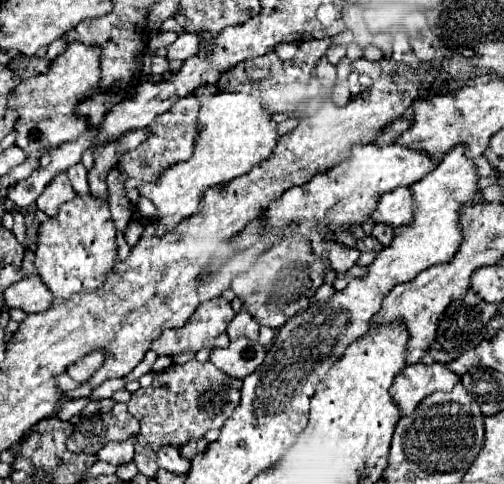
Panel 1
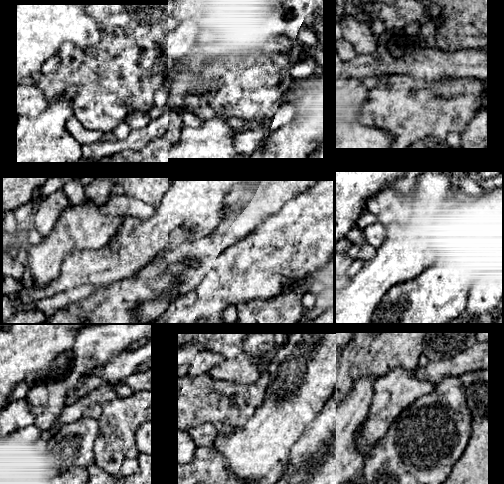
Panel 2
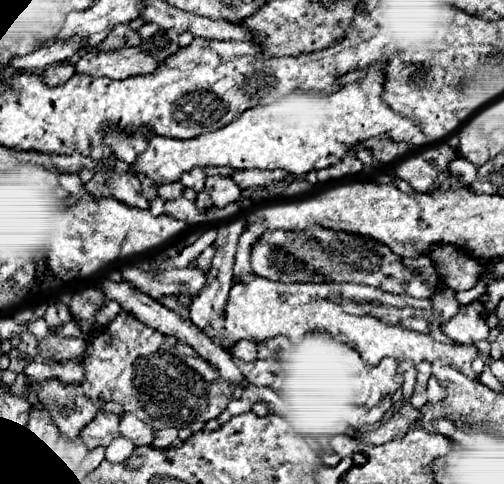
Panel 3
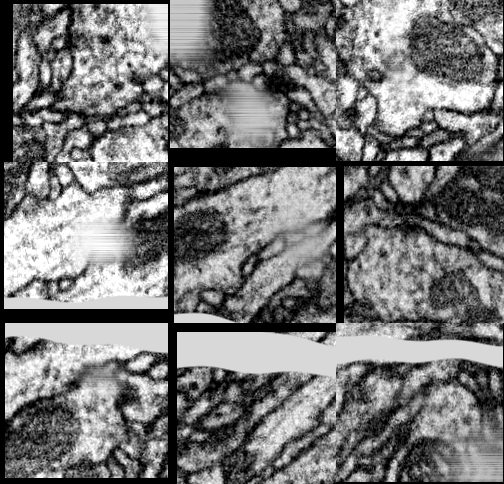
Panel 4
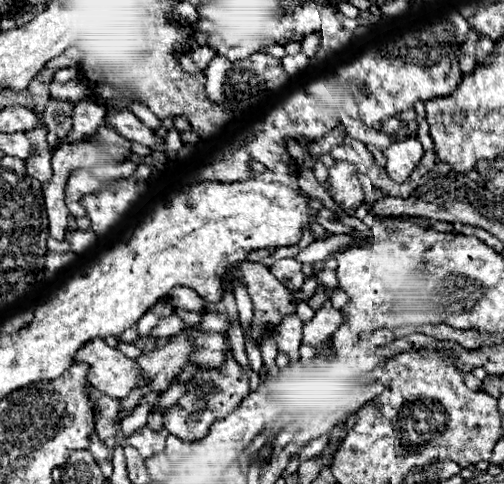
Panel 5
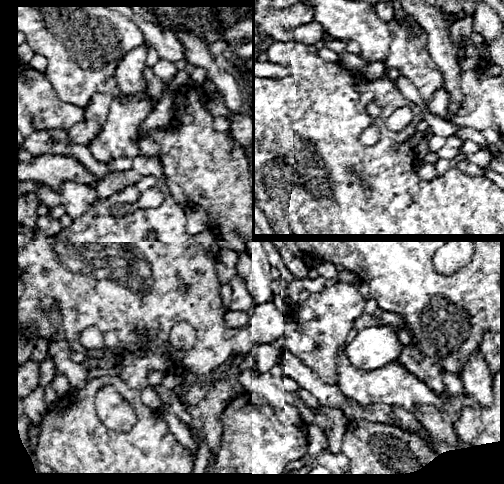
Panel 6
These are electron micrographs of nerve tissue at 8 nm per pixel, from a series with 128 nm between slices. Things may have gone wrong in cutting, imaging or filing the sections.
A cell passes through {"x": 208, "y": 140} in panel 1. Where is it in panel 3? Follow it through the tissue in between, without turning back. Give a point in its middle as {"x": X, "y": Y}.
{"x": 261, "y": 308}

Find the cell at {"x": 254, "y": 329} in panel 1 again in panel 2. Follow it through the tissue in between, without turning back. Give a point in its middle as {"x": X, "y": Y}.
{"x": 259, "y": 345}

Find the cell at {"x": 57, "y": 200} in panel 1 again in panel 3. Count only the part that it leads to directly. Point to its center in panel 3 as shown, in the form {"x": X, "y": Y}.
{"x": 359, "y": 417}

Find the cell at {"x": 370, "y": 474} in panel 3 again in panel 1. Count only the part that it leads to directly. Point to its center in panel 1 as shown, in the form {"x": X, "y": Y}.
{"x": 44, "y": 104}

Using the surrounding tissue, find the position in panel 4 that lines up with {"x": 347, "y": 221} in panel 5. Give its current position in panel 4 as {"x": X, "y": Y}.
{"x": 358, "y": 202}

